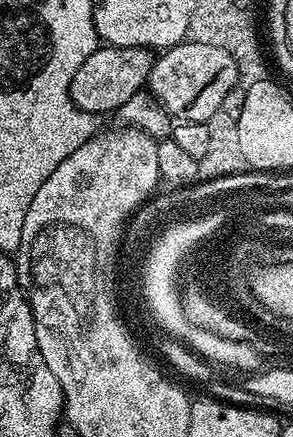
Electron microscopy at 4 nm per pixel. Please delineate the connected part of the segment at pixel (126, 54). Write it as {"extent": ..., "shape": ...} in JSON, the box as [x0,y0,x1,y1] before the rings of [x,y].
{"extent":[68,47,153,114],"shape":[[[96,47],[94,54],[90,54],[90,58],[86,58],[82,66],[78,66],[68,87],[74,106],[93,114],[115,113],[122,102],[127,102],[135,92],[141,91],[147,85],[153,59],[153,53],[147,48]]]}

